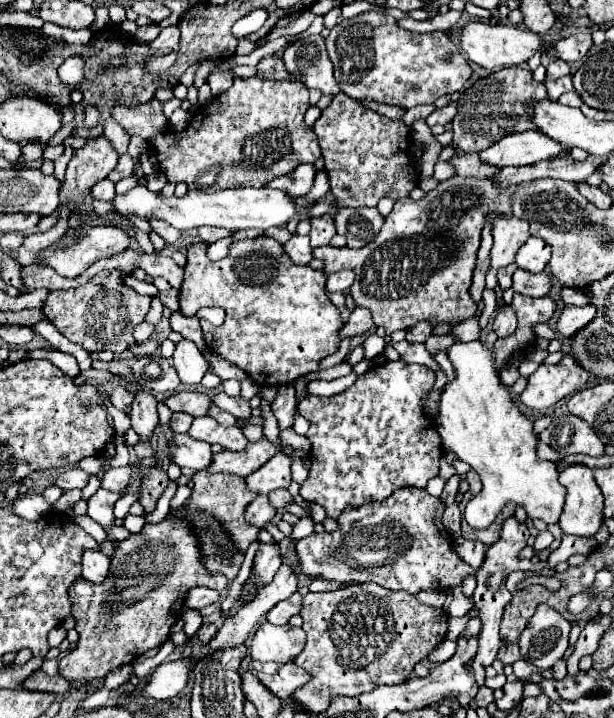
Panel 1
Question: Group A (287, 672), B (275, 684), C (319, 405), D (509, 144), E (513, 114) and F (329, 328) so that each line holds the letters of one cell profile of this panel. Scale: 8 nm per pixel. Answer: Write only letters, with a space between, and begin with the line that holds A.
A B
C
D
E
F

